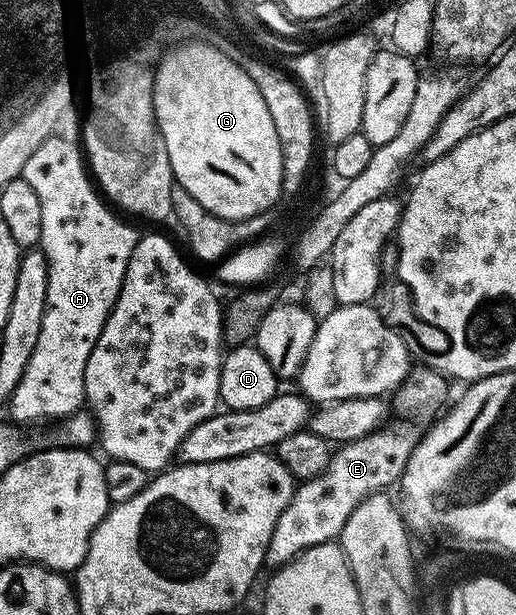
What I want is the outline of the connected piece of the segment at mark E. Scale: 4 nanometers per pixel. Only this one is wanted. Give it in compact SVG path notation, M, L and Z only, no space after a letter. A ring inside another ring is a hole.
M429 365L415 366L392 395L393 414L395 411L402 420L399 423L387 422L373 435L341 444L319 475L295 486L294 496L288 501L284 513L280 513L276 529L272 529L265 566L277 569L316 545L337 540L344 529L344 521L352 517L352 509L356 509L356 505L364 502L369 495L385 492L390 489L386 487L393 483L395 486L401 480L404 469L408 469L408 457L412 457L420 438L418 433L410 431L410 427L439 409L450 391L449 385L447 376L441 371L435 371Z

